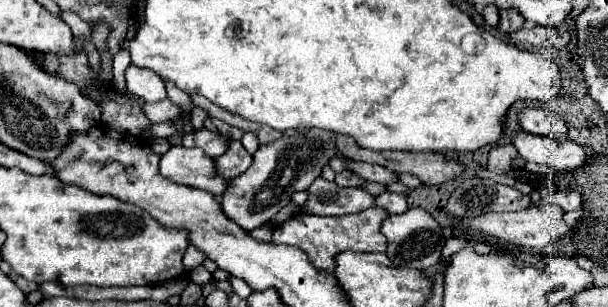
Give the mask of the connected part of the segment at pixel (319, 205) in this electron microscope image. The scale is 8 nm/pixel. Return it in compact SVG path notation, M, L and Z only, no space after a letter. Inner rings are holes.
M316 178L306 190L308 200L302 212L316 216L344 216L374 206L374 196L362 188L340 188L336 182Z

